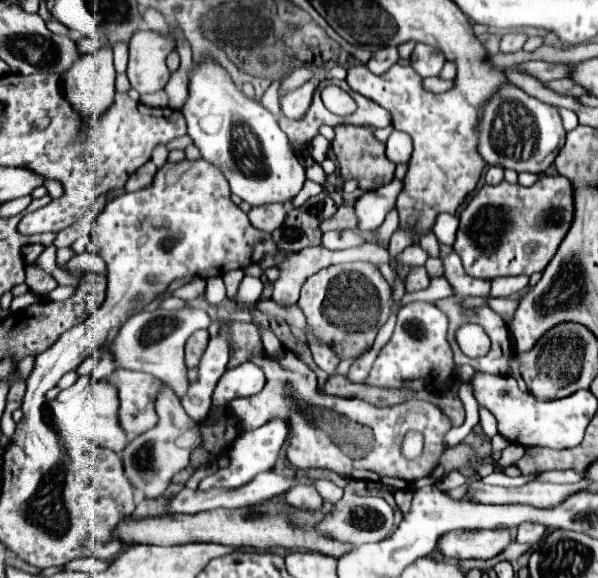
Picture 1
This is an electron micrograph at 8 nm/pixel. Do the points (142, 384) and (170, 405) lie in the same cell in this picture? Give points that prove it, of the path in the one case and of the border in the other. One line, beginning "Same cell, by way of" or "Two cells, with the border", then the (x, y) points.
Two cells, with the border (131, 439), (157, 426), (159, 416), (156, 412), (156, 400), (159, 393), (166, 386)

